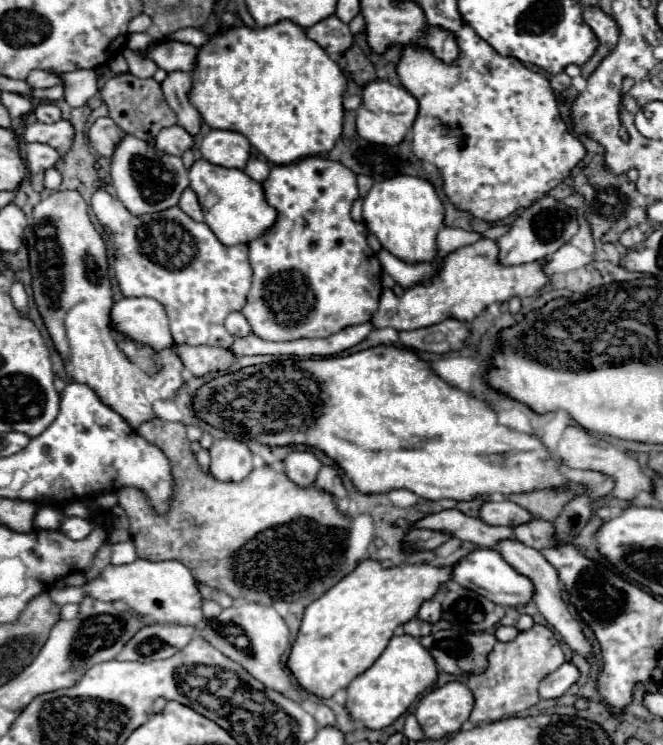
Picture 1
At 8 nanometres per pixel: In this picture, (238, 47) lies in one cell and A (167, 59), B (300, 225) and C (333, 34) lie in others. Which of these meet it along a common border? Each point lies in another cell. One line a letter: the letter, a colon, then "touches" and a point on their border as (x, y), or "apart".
A: touches (196, 59)
B: touches (299, 159)
C: touches (318, 44)

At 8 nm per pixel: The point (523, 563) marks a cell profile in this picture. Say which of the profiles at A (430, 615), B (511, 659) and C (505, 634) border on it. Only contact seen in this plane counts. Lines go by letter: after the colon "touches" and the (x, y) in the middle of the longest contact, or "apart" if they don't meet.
A: apart
B: touches (555, 633)
C: apart

